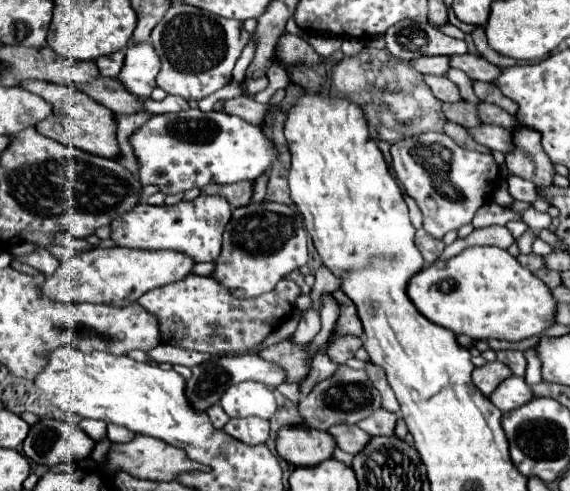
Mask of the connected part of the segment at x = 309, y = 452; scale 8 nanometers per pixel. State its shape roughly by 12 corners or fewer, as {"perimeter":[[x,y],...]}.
{"perimeter":[[305,426],[279,430],[277,452],[293,466],[333,458],[329,432]]}

